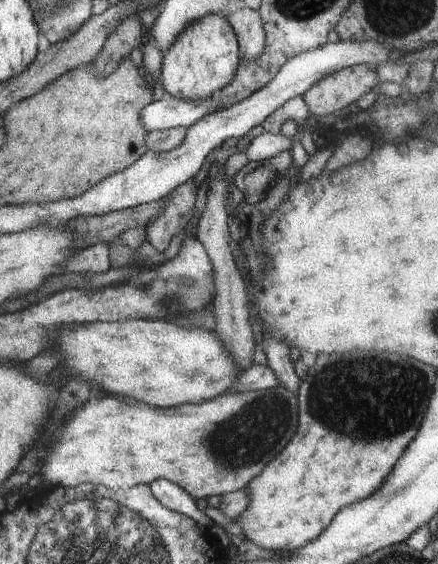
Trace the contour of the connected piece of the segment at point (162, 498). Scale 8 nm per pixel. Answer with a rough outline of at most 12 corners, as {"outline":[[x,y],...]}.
{"outline":[[165,478],[149,482],[156,500],[171,511],[213,525],[195,500]]}

